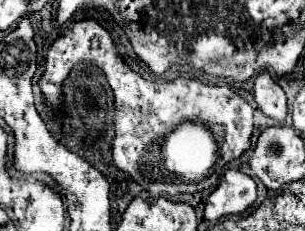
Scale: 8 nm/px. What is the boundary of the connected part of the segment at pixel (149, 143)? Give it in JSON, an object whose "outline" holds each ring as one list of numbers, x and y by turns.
{"outline":[[92,18,75,23,67,33,59,35,49,47,47,61,45,61,45,73,41,75,39,85,51,107,61,109,61,105,63,105,61,83,69,75,69,69,79,63,99,63,99,67,103,69,103,73,115,93,115,139,113,139,115,167,129,173,153,197,157,197,157,195,173,197,175,193,183,193,183,191,187,191,187,193,205,191,209,185,211,175,205,175,195,181,189,175,179,175,179,173,167,169,161,149,163,149,165,137,177,125,187,123,187,121,207,125,219,145,217,163,221,167,227,165,229,161,241,157,241,153,251,147,253,107,241,95,237,95,227,85,205,85,197,79,187,79,187,77,179,77,173,81,141,77,121,59,115,43,111,39,111,33]]}

